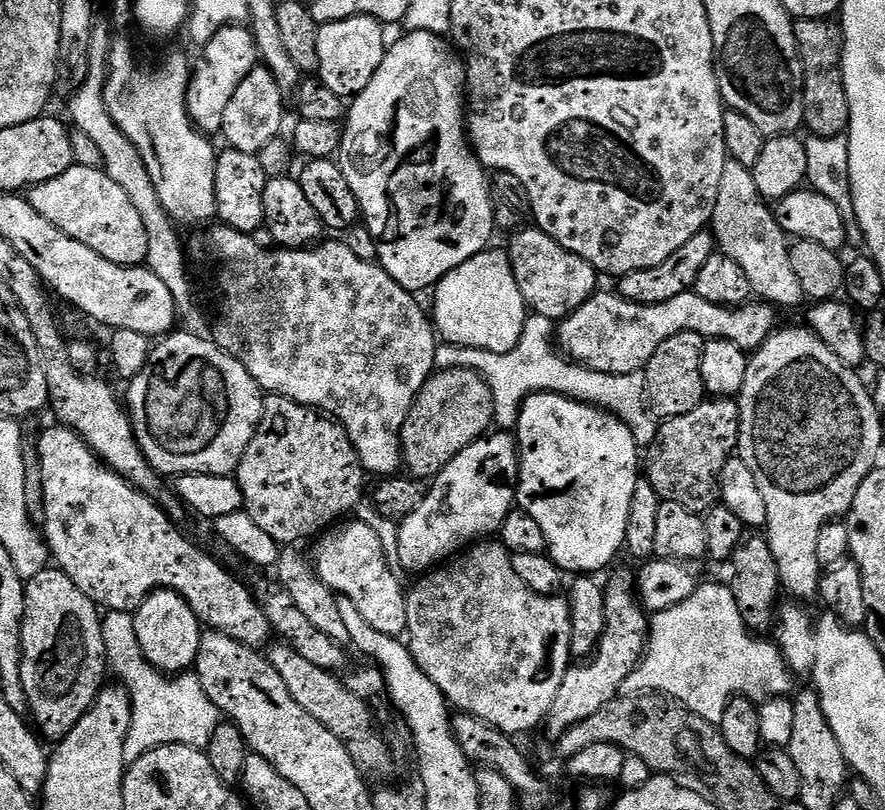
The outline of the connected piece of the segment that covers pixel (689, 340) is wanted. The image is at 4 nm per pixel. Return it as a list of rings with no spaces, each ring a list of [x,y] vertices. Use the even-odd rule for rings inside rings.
[[[693,332],[674,334],[674,338],[666,338],[658,350],[654,350],[654,358],[644,367],[643,377],[648,397],[648,407],[657,421],[678,418],[678,414],[690,414],[694,406],[704,403],[706,393],[702,382],[702,350],[705,337]]]

